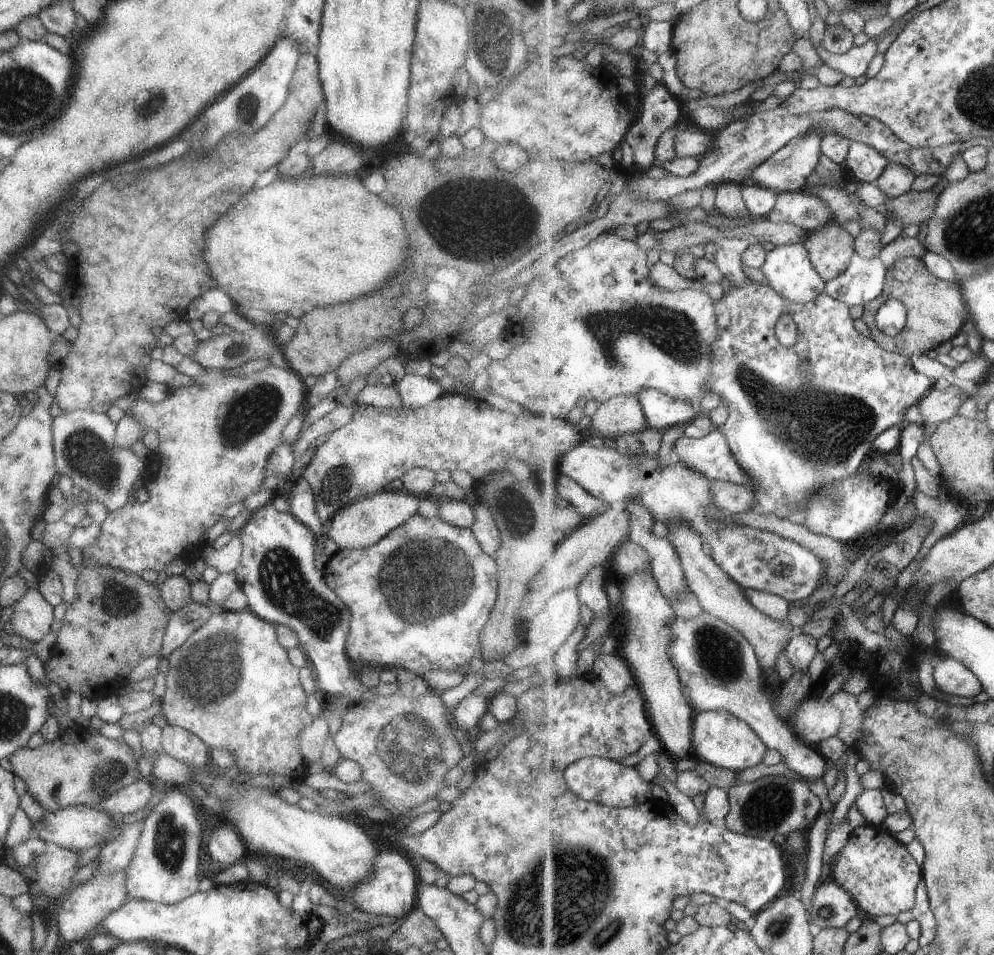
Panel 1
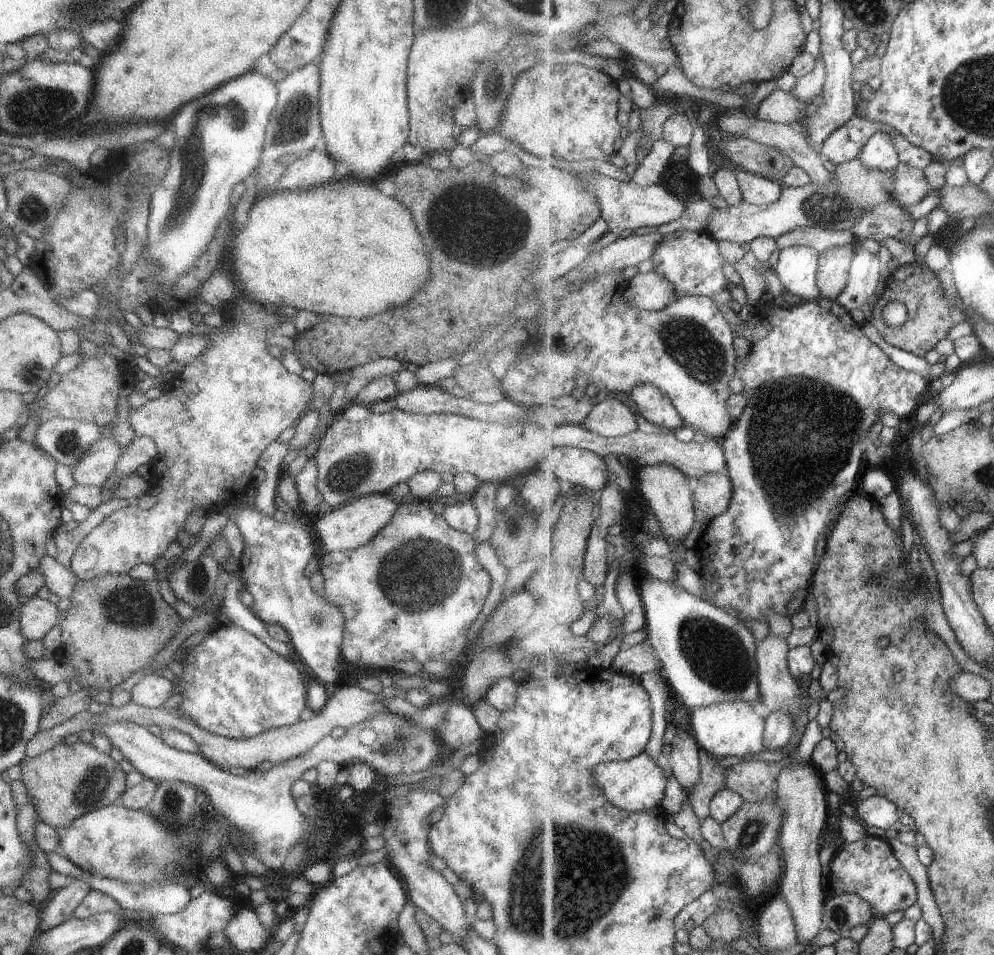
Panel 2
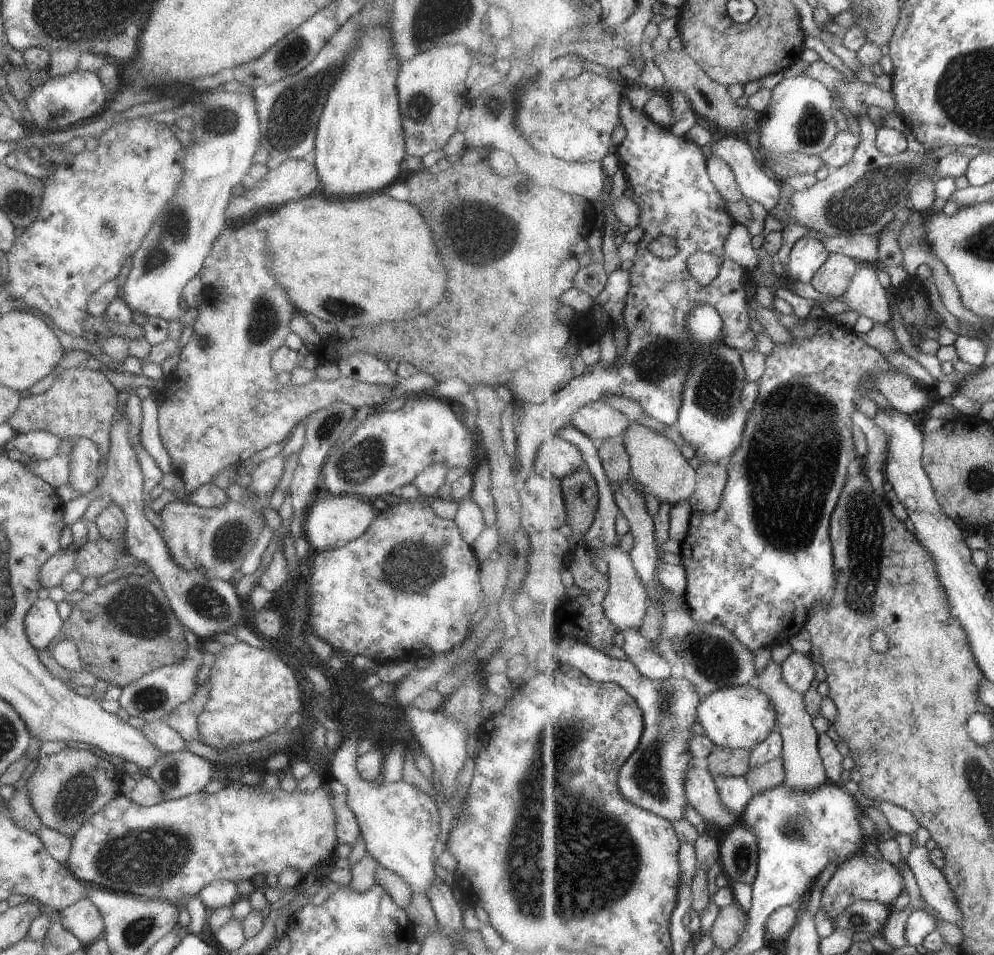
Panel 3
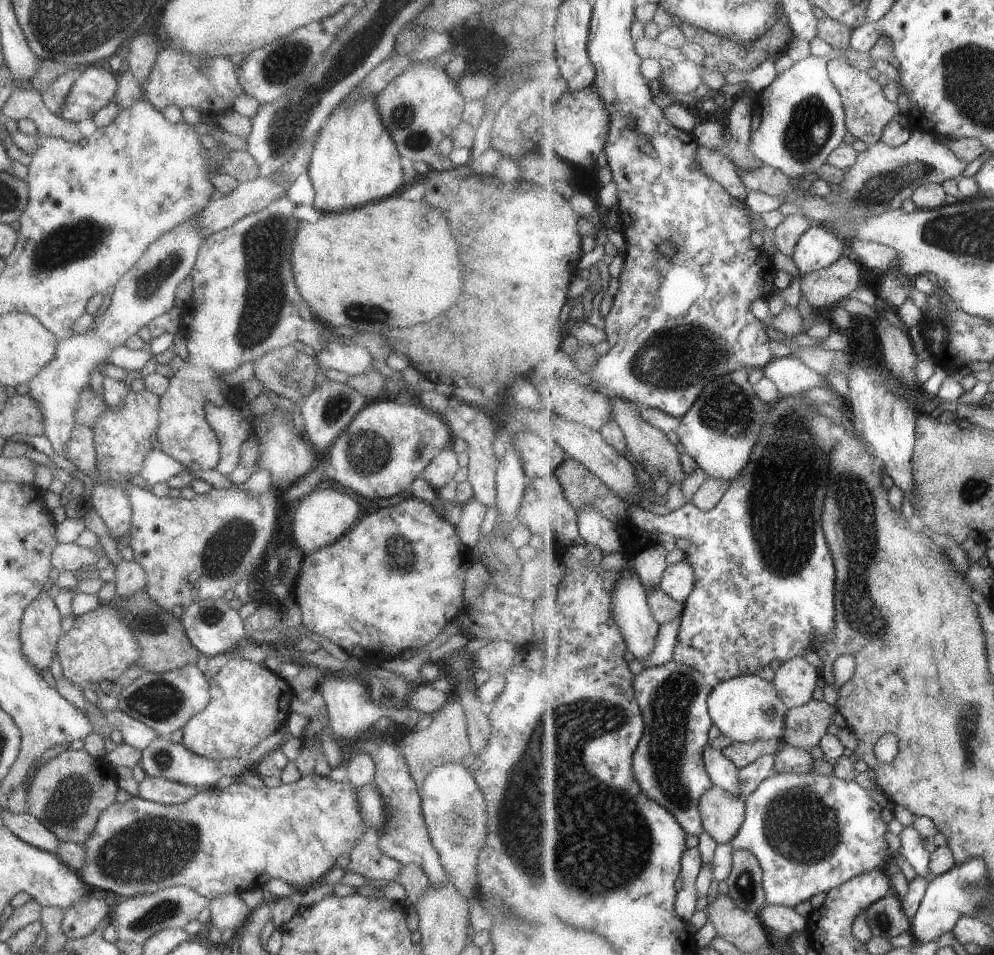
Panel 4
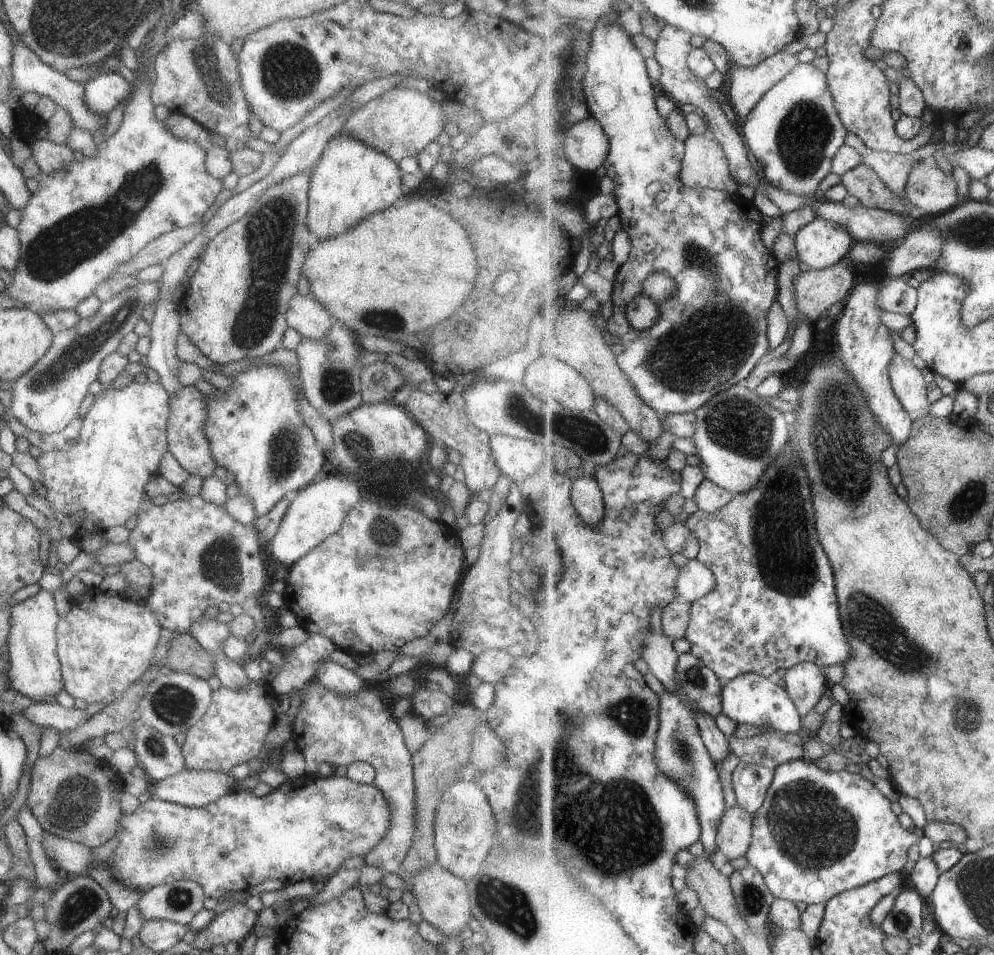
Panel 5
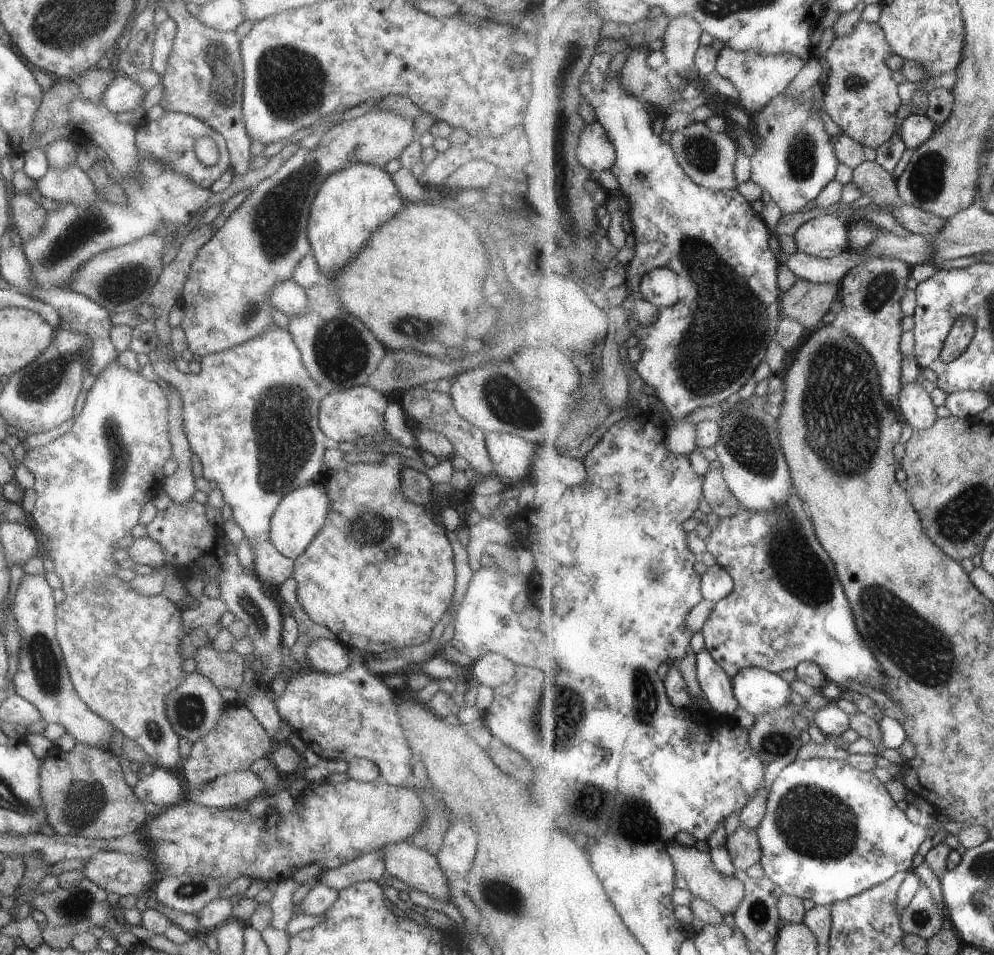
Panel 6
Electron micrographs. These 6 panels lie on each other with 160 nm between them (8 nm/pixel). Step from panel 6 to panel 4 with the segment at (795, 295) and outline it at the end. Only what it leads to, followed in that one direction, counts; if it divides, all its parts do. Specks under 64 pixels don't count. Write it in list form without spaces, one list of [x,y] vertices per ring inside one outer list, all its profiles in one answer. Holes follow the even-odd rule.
[[[844,254],[831,266],[802,275],[800,279],[801,294],[817,313],[833,309],[860,284],[861,268],[850,254]]]

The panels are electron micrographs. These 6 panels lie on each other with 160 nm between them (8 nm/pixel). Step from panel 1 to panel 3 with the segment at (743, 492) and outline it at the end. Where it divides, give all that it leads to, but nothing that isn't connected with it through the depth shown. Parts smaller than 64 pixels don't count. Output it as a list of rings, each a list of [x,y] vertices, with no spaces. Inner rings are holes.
[[[705,462],[697,472],[697,490],[691,496],[689,504],[694,513],[715,513],[720,508],[728,484],[728,467],[723,462]]]

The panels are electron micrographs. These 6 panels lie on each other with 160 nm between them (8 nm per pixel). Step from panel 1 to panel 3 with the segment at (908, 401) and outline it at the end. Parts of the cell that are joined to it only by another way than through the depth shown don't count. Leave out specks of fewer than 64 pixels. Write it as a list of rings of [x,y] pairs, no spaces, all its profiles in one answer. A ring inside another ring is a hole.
[[[834,317],[803,318],[799,324],[790,328],[793,332],[793,344],[775,344],[773,354],[766,357],[766,370],[759,382],[759,400],[750,411],[747,425],[745,426],[745,440],[741,448],[731,456],[726,463],[728,467],[728,484],[719,510],[715,513],[703,514],[696,512],[692,516],[689,535],[682,543],[682,566],[686,569],[688,576],[688,586],[686,591],[687,604],[693,610],[693,620],[695,622],[705,622],[705,624],[722,625],[727,630],[731,630],[737,636],[741,644],[745,644],[751,652],[757,652],[759,648],[772,648],[777,644],[789,643],[791,637],[801,632],[805,627],[811,608],[815,608],[819,602],[829,604],[835,596],[836,564],[833,548],[831,548],[831,538],[829,538],[829,524],[831,524],[831,514],[841,498],[841,492],[851,476],[857,476],[865,467],[866,458],[859,456],[855,449],[853,440],[853,426],[851,414],[857,412],[855,401],[860,398],[867,398],[866,393],[876,391],[875,380],[867,378],[877,372],[903,372],[895,368],[883,352],[865,344],[859,334],[852,330],[845,330],[835,322]]]

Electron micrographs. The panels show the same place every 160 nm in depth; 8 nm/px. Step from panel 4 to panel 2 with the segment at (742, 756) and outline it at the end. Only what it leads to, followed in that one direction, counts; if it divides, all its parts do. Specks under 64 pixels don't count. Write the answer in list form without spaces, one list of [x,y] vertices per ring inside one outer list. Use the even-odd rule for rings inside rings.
[[[701,748],[701,782],[688,794],[688,802],[694,808],[701,824],[711,823],[711,801],[728,783],[727,767],[719,764],[719,758],[707,749]]]

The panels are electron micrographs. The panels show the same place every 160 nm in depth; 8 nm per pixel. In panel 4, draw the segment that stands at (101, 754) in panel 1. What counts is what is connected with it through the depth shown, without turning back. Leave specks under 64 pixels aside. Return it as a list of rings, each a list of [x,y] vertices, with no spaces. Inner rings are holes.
[[[66,748],[36,770],[35,776],[26,790],[25,812],[39,820],[59,841],[83,844],[83,841],[87,840],[87,837],[93,832],[97,817],[115,802],[117,789],[114,767],[104,757],[91,757],[85,749]]]

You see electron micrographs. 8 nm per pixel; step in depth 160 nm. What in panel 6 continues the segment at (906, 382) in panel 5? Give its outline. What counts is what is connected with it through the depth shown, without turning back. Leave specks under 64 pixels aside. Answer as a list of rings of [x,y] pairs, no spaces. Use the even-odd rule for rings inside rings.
[[[925,383],[902,386],[898,406],[914,431],[930,429],[939,420],[938,408],[933,404],[929,386]]]

